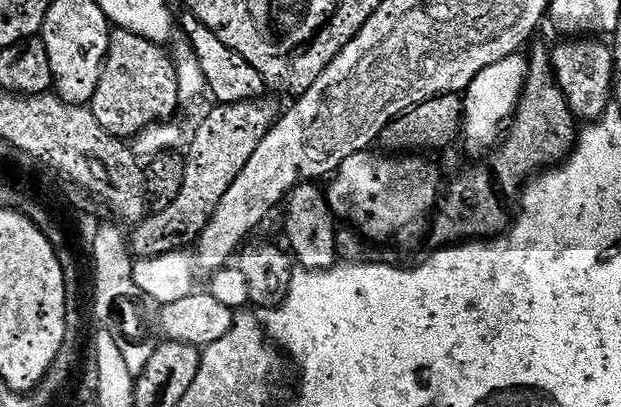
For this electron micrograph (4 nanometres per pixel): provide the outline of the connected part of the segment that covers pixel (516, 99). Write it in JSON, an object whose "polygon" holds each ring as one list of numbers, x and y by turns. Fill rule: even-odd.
{"polygon":[[517,53,490,65,490,69,482,69,482,73,478,73,474,81,470,81,468,90,462,95,462,135,464,131,464,147,470,154,480,155,483,151,488,153,497,146,502,128,516,113,527,80,527,58]]}

